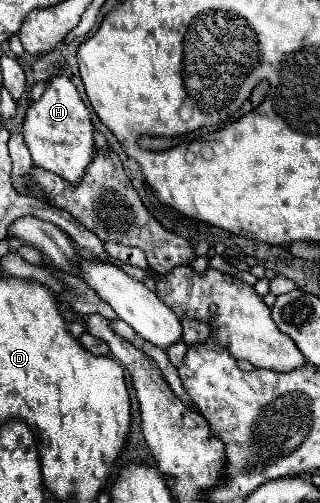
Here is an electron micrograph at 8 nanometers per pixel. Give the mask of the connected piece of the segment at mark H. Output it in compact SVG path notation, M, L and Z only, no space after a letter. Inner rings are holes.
M67 77L51 79L43 97L31 103L23 123L23 139L35 167L51 171L71 185L79 185L95 155L95 139L89 109L83 105L75 85Z

